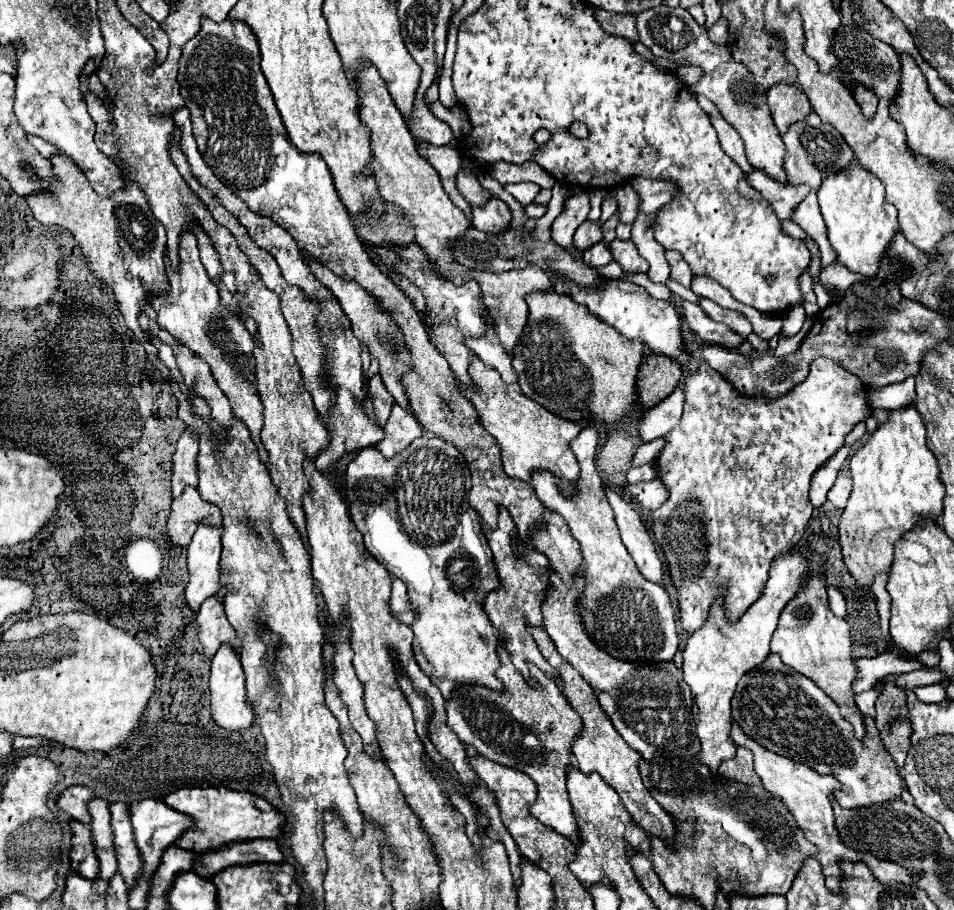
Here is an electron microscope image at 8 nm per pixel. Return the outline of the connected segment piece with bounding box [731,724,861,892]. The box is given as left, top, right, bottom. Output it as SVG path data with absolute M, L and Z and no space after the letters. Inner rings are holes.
M733 724L733 730L731 730L731 738L737 746L743 746L743 748L749 748L753 754L755 754L755 772L759 774L763 786L767 788L767 792L771 792L773 796L779 796L789 812L795 816L799 828L805 832L807 840L813 842L817 848L819 848L819 854L817 854L817 860L823 868L823 876L825 876L825 884L831 892L841 892L841 882L843 882L843 870L839 866L841 860L851 860L851 862L857 862L861 860L859 858L859 852L849 848L847 844L843 844L841 836L839 836L839 830L835 826L835 816L833 816L833 808L831 808L831 794L835 790L841 790L839 786L839 780L835 780L833 774L827 774L827 776L821 776L817 774L815 770L811 770L809 766L801 764L801 762L795 762L795 760L789 760L785 756L779 756L775 752L769 752L765 750L763 746L755 744L755 740L751 740L747 734L743 734L743 730L739 730L737 724Z

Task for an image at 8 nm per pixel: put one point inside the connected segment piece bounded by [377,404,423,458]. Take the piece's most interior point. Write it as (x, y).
(401, 428)

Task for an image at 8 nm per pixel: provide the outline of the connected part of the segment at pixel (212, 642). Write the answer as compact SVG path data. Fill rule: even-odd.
M211 596L201 604L197 612L197 624L199 624L199 640L205 648L207 658L215 656L215 652L223 642L229 642L233 648L239 650L239 636L235 628L231 628L223 612L223 602L217 596Z

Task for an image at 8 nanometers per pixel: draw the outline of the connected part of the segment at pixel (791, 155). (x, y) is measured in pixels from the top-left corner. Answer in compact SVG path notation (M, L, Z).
M815 112L809 114L803 122L791 124L791 128L783 134L783 144L785 144L785 174L791 186L807 184L811 190L817 190L825 176L845 170L853 160L853 152L843 140L843 136L839 136L835 128L819 120Z

